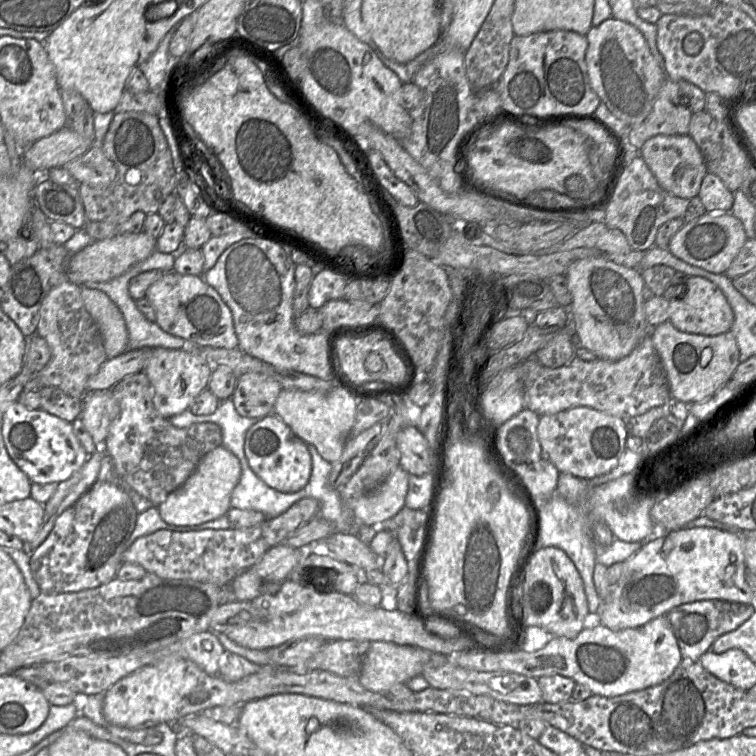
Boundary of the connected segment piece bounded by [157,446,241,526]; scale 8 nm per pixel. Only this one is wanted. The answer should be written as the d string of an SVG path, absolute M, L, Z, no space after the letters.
M223 446L208 452L198 463L191 476L158 507L161 518L175 526L200 525L227 514L231 495L241 477L239 459Z

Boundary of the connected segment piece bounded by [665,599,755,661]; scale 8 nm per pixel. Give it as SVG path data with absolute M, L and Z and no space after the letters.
M719 599L699 600L681 604L666 613L673 633L676 637L682 659L698 661L702 654L711 649L713 642L721 635L738 628L754 613L755 607L751 604L743 604Z

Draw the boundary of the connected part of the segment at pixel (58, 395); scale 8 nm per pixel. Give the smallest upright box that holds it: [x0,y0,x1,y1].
[38,386,84,423]

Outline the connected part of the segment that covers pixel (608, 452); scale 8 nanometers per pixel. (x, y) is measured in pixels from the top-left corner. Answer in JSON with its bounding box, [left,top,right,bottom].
[537,407,628,479]

